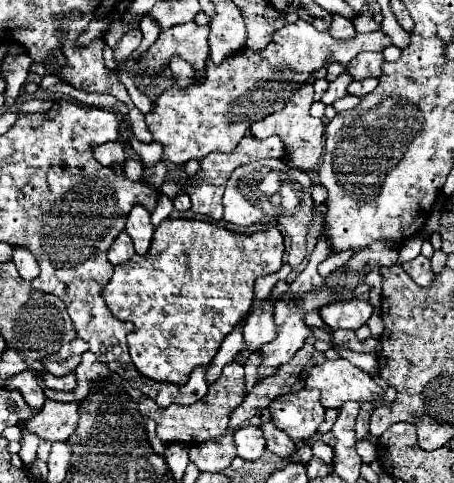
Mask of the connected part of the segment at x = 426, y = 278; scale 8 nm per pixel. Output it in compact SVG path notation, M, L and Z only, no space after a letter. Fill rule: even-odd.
M419 255L419 257L415 257L413 261L405 263L403 269L405 269L405 271L411 275L411 279L413 279L417 285L421 285L421 287L427 287L427 285L433 281L431 261L429 261L427 257L423 257L423 255Z

